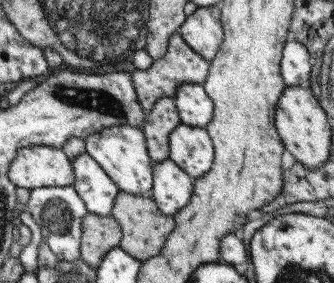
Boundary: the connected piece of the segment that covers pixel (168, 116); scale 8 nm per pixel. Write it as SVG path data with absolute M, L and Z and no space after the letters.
M161 97L155 101L141 127L154 163L169 158L169 135L181 123L174 98Z

